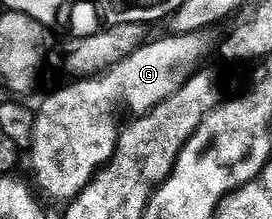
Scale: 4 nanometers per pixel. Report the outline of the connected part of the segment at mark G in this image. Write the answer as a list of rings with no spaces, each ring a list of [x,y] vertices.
[[[202,32],[163,37],[163,40],[142,43],[132,54],[97,76],[66,82],[70,84],[48,93],[42,105],[37,105],[28,155],[39,186],[52,199],[73,200],[95,173],[109,163],[118,142],[118,107],[121,104],[127,104],[134,116],[143,116],[199,71],[201,64],[198,63],[206,50]]]

